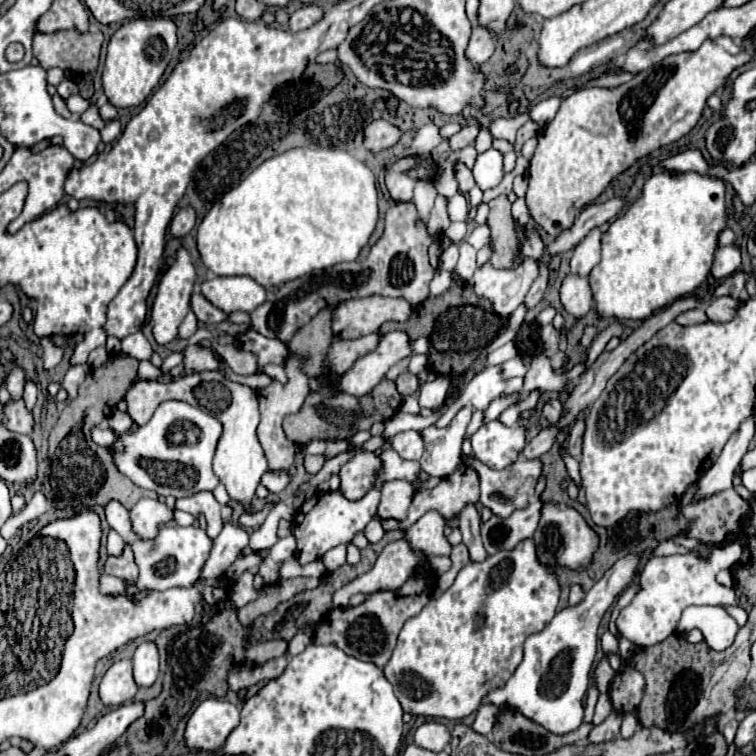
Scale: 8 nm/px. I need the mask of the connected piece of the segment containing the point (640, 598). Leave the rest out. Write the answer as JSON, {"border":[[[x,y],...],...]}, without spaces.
{"border":[[[737,542],[735,546],[733,544],[717,546],[707,556],[693,550],[687,554],[649,558],[649,562],[643,566],[639,574],[639,592],[635,594],[633,602],[621,610],[617,618],[617,628],[621,636],[633,642],[635,646],[655,646],[675,632],[679,618],[687,606],[691,604],[713,604],[713,606],[729,604],[731,590],[717,584],[715,576],[721,568],[729,568],[739,558],[739,554],[741,554],[741,544]]]}

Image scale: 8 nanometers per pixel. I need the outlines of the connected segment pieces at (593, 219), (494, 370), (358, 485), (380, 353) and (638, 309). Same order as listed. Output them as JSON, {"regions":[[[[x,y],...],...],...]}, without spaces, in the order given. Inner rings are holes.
{"regions":[[[[611,198],[603,204],[591,204],[587,206],[575,220],[575,224],[565,230],[563,234],[559,234],[559,238],[543,252],[543,260],[549,260],[553,254],[561,254],[569,248],[573,248],[575,244],[579,244],[595,226],[601,226],[609,220],[615,220],[615,216],[625,208],[625,200],[623,198]]],[[[515,356],[499,366],[491,366],[491,368],[485,368],[483,372],[475,374],[465,384],[461,398],[449,406],[449,410],[435,422],[435,426],[439,426],[439,428],[447,426],[455,418],[455,414],[465,406],[471,410],[485,410],[489,406],[489,402],[495,400],[503,392],[507,378],[525,376],[525,372],[527,372],[527,362],[521,356]]],[[[359,452],[353,460],[349,460],[341,468],[341,472],[339,472],[341,486],[339,486],[339,490],[349,500],[361,498],[371,488],[371,484],[375,482],[375,472],[379,468],[381,468],[379,456],[375,456],[373,452]]],[[[393,330],[381,336],[377,350],[357,358],[353,366],[341,376],[339,388],[341,392],[353,394],[353,396],[363,396],[381,382],[381,378],[387,374],[391,366],[401,362],[403,358],[413,354],[413,344],[409,340],[409,334],[403,330]]],[[[697,172],[681,176],[657,174],[645,182],[643,194],[615,220],[601,238],[601,262],[591,270],[591,290],[601,316],[617,320],[645,320],[655,310],[697,290],[709,276],[717,236],[725,228],[725,184]]]]}

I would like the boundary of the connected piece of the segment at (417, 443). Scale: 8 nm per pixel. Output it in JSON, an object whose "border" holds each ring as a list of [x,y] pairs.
{"border":[[[401,432],[389,440],[391,448],[397,452],[403,459],[419,460],[423,455],[423,442],[419,432]]]}

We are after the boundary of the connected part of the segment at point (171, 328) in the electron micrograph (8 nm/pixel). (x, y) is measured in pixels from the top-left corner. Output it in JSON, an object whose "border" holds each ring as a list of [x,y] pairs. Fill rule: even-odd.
{"border":[[[181,248],[177,252],[175,264],[161,276],[157,298],[151,308],[153,338],[157,344],[165,346],[177,338],[177,328],[189,312],[193,282],[195,268],[191,264],[189,252]]]}

